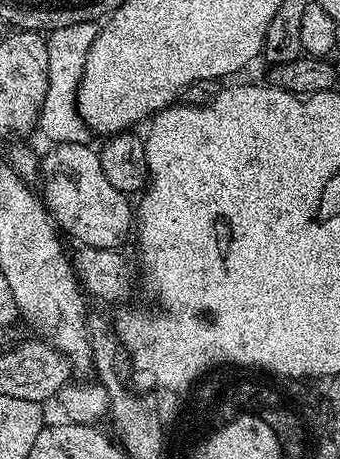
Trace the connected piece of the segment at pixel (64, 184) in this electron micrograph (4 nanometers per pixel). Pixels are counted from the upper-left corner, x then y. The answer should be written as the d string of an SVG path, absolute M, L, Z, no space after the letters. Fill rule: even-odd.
M80 141L77 144L65 144L60 142L48 151L47 157L41 161L41 201L46 206L54 224L60 230L63 229L72 237L79 241L80 246L101 247L102 249L119 249L122 241L132 236L133 233L133 205L129 202L128 194L117 191L109 179L105 179L105 171L101 171L101 159L98 152L90 149L86 142Z

